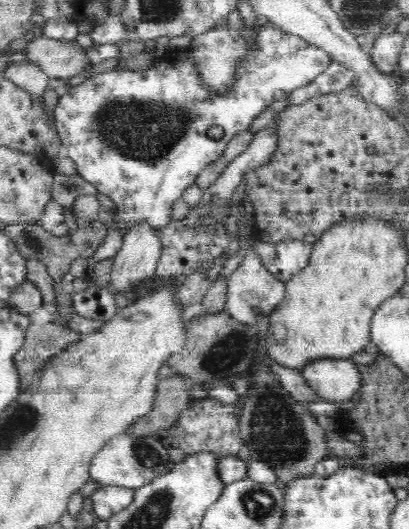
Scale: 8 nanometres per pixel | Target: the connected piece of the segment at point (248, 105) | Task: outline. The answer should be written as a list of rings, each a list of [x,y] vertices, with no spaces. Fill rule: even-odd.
[[[267,23],[262,26],[258,35],[256,35],[256,44],[258,44],[258,49],[247,54],[246,60],[239,67],[238,77],[239,81],[235,84],[234,89],[228,94],[223,94],[222,97],[213,97],[209,93],[206,93],[202,89],[202,84],[198,82],[197,71],[194,70],[193,58],[190,57],[188,51],[184,51],[182,55],[179,55],[176,59],[176,64],[168,63],[166,59],[158,57],[153,67],[146,69],[146,71],[129,71],[124,66],[120,65],[117,68],[112,69],[112,71],[106,71],[106,73],[100,73],[86,79],[81,85],[76,85],[76,87],[69,87],[66,94],[59,97],[58,103],[54,109],[53,117],[56,119],[56,130],[59,131],[60,140],[63,143],[63,147],[67,150],[67,156],[72,159],[76,165],[77,173],[88,180],[88,183],[94,185],[96,191],[107,195],[115,205],[115,210],[119,215],[120,222],[125,228],[130,229],[134,226],[148,225],[153,228],[154,233],[160,234],[164,229],[166,229],[168,223],[172,221],[172,205],[173,203],[181,198],[182,193],[195,183],[197,175],[206,167],[210,165],[212,161],[220,158],[220,155],[224,154],[228,143],[241,131],[248,130],[252,120],[262,113],[274,101],[278,101],[284,95],[298,89],[309,85],[320,73],[326,71],[326,69],[333,65],[331,57],[324,52],[322,49],[308,44],[302,37],[293,35],[292,33],[285,33],[281,31],[278,27]],[[213,125],[222,127],[224,131],[224,137],[222,139],[211,139],[208,136],[208,129]]]

